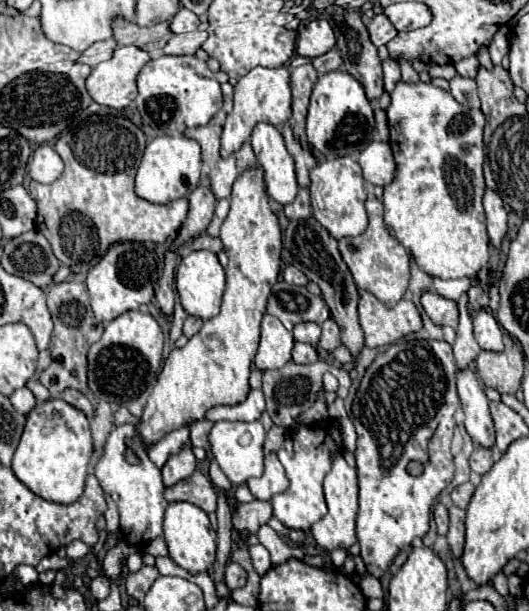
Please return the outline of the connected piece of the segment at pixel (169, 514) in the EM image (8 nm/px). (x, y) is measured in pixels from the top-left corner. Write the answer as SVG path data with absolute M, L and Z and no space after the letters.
M170 503L164 515L164 539L168 543L170 559L188 573L206 573L216 557L216 531L210 533L208 515L190 503Z

